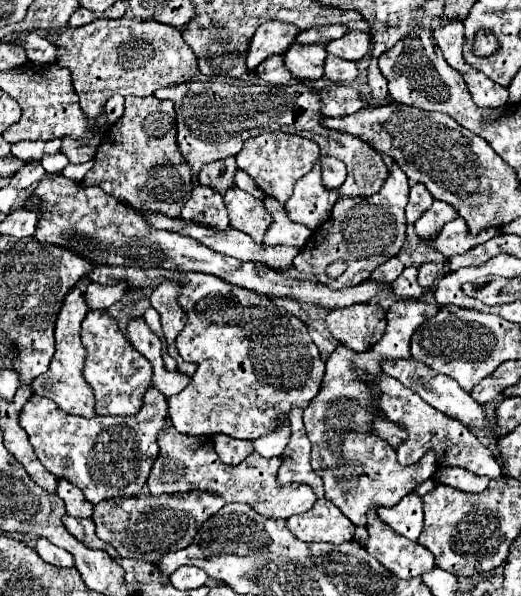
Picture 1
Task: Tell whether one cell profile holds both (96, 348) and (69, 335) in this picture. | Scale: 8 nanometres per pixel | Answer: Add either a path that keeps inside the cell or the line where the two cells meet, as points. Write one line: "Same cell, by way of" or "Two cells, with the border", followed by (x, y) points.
Two cells, with the border (90, 311), (87, 312), (81, 324), (80, 337), (86, 350), (84, 377), (93, 389), (96, 402), (95, 410), (98, 415)

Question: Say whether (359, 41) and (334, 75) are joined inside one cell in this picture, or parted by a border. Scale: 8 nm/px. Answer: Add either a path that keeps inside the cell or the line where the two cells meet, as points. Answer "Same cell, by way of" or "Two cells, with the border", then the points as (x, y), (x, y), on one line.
Two cells, with the border (328, 53), (335, 55), (337, 58), (343, 58), (343, 60), (350, 60), (357, 63)

